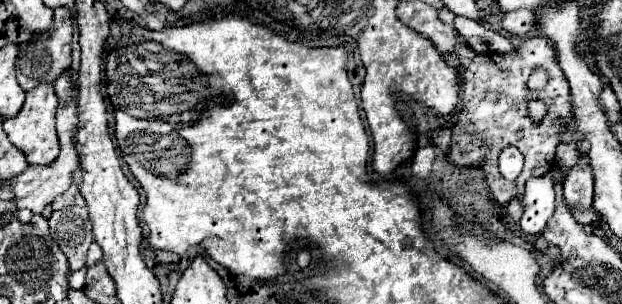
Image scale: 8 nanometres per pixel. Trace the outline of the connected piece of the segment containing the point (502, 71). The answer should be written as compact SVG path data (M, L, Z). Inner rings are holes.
M542 36L526 38L518 42L518 56L502 56L502 54L472 54L466 44L458 48L462 62L462 104L458 110L458 124L454 126L452 144L448 150L448 160L458 166L482 166L486 172L486 180L496 204L506 206L514 196L524 194L524 182L532 176L542 176L554 166L554 150L558 146L558 130L554 128L554 120L560 118L562 124L572 120L572 104L568 80L564 80L562 70L558 68L556 54L552 42ZM534 66L542 66L548 70L550 80L544 90L528 90L526 80ZM539 99L548 106L542 122L534 122L528 116L528 102ZM504 146L516 146L526 158L524 172L516 182L508 182L498 172L498 154Z

